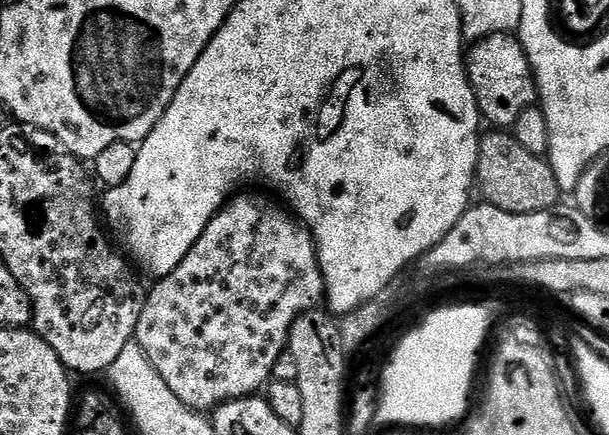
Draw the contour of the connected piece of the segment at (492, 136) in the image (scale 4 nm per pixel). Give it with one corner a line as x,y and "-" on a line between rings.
491,129
480,138
479,156
475,166
475,177
477,180
477,191
479,191
486,202
491,203
497,209
505,209
505,213
537,213
550,207
556,206
560,202
561,192
557,185
557,177
553,177
553,169
550,162
544,156
529,153
529,149
521,146
521,141
517,141
514,134
503,129

